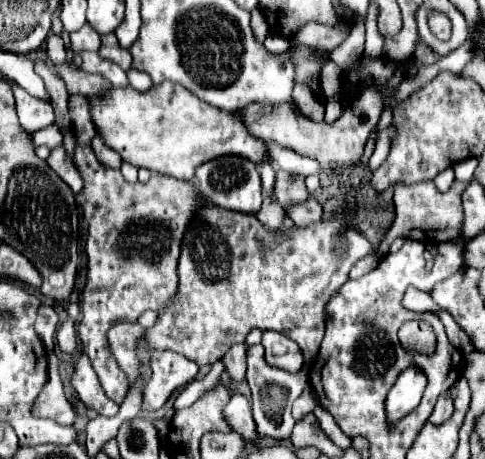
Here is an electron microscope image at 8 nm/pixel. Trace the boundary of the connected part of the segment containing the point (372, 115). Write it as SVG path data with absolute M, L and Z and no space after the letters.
M365 87L351 105L347 105L347 109L343 111L343 115L337 119L337 123L315 123L307 117L301 117L299 113L295 113L293 105L287 103L285 107L277 107L273 111L269 111L269 107L257 107L257 105L249 105L245 109L241 109L243 121L247 125L247 129L261 137L261 139L273 139L289 149L293 149L295 153L303 155L303 157L311 157L315 161L319 161L321 167L331 167L331 165L359 165L361 157L363 157L363 147L365 141L369 137L369 131L377 125L379 117L381 117L381 105L383 105L383 95L377 87Z

